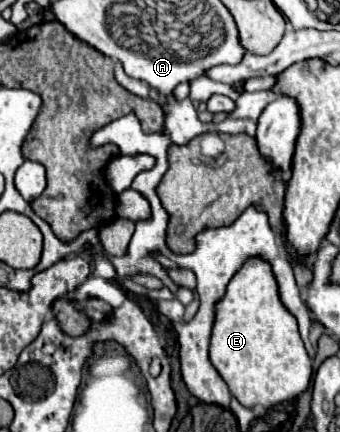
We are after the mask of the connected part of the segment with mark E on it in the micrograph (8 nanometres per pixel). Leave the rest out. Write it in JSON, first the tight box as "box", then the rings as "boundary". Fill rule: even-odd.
{"box":[209,258,313,408],"boundary":[[[249,258],[227,284],[225,296],[215,304],[209,360],[229,386],[231,394],[247,408],[253,408],[255,404],[271,408],[285,400],[293,400],[307,390],[313,372],[311,358],[305,352],[295,316],[283,306],[283,302],[279,302],[279,286],[275,282],[275,274],[271,274],[271,266],[267,266],[263,258]]]}

